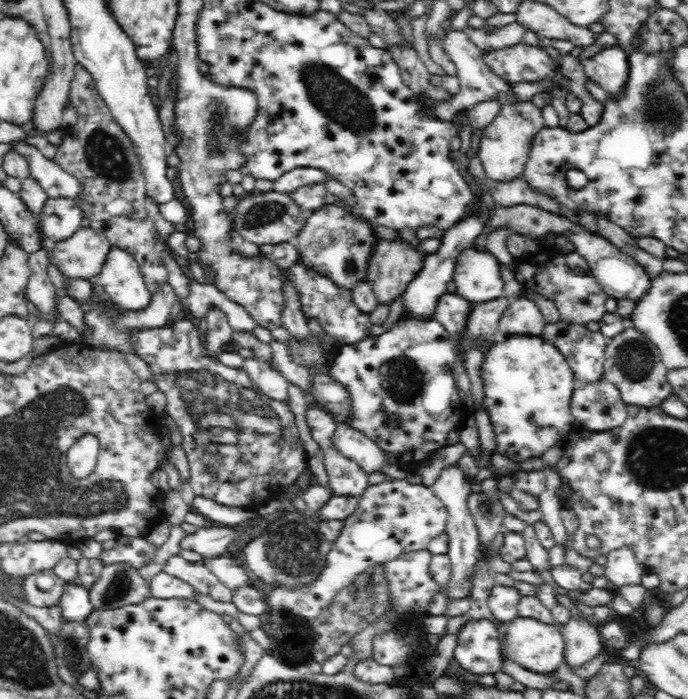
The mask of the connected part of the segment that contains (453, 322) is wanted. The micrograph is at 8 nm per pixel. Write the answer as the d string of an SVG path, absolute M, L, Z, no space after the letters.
M457 291L444 292L436 300L433 315L450 331L452 342L453 336L457 335L465 326L467 313L470 312L468 304L469 302Z

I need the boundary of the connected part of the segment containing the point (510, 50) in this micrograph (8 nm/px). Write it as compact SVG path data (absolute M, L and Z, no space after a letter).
M526 43L483 51L484 62L506 83L536 80L558 68L544 48Z

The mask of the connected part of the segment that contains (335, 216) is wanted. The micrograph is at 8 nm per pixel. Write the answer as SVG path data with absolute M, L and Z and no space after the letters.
M327 205L309 213L309 220L299 237L297 250L302 254L306 263L334 279L336 284L350 289L355 280L366 274L366 257L369 255L371 240L374 240L374 235L375 231L371 226L364 222L358 222L344 205Z

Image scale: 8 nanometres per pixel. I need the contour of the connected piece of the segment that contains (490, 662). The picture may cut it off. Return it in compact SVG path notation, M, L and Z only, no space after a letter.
M482 617L461 627L454 659L464 669L476 675L486 675L502 668L499 622L491 617Z

